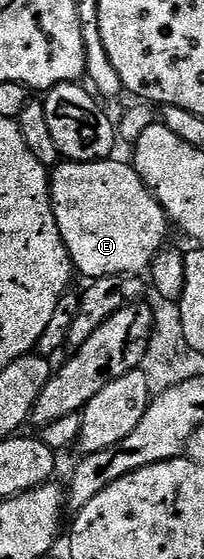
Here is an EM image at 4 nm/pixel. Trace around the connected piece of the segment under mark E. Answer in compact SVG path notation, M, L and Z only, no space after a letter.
M108 159L106 161L69 161L50 170L51 210L57 219L61 239L71 256L72 266L87 279L109 275L142 274L150 270L151 260L168 244L169 222L163 204L149 192L134 164Z

